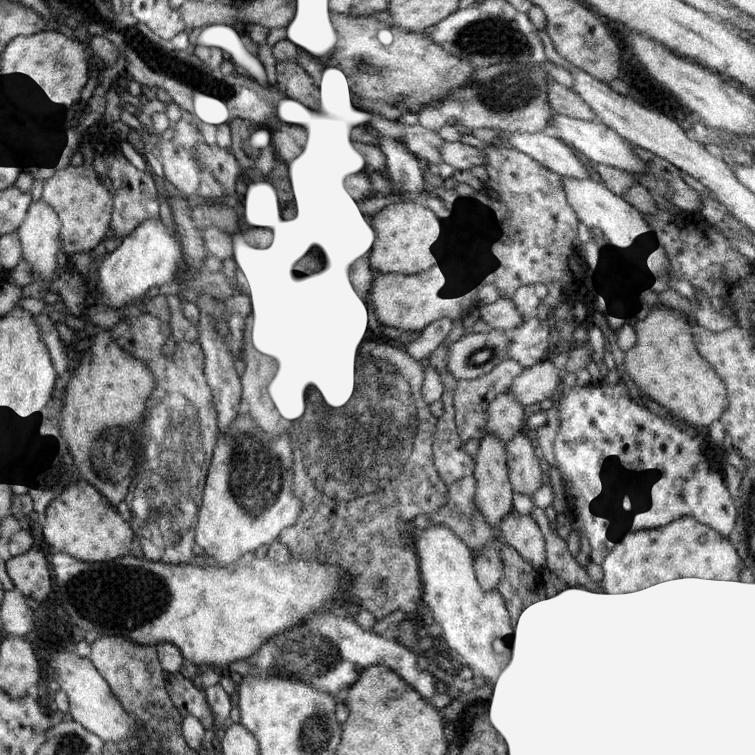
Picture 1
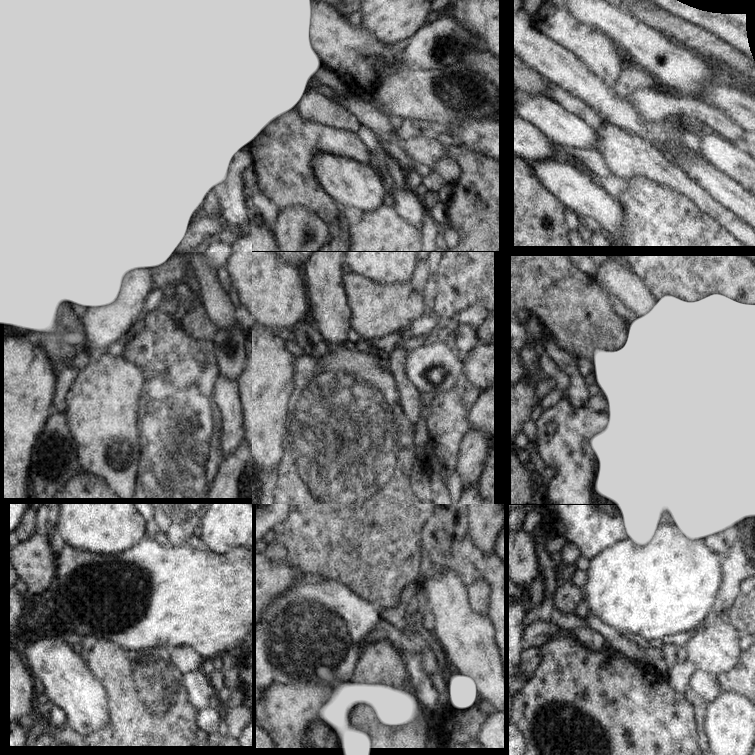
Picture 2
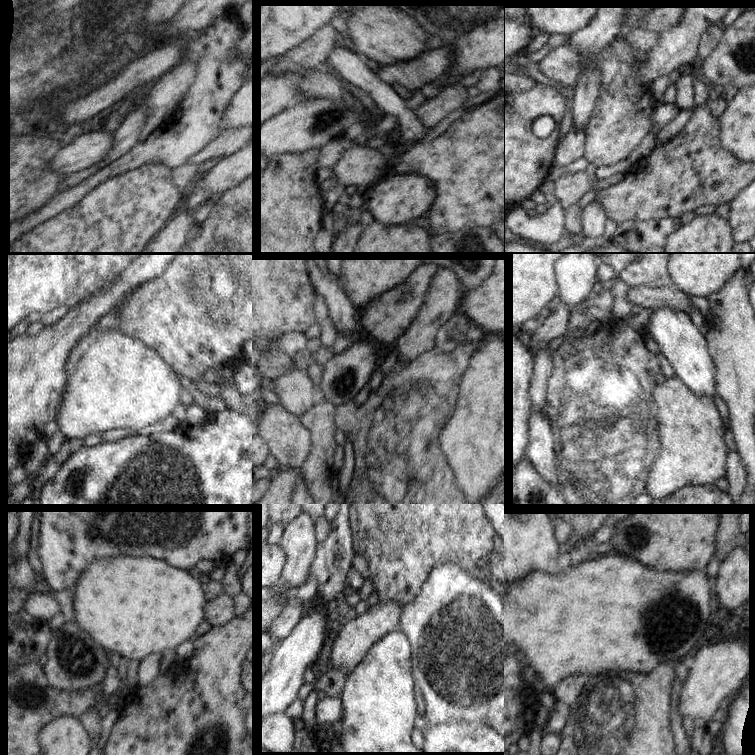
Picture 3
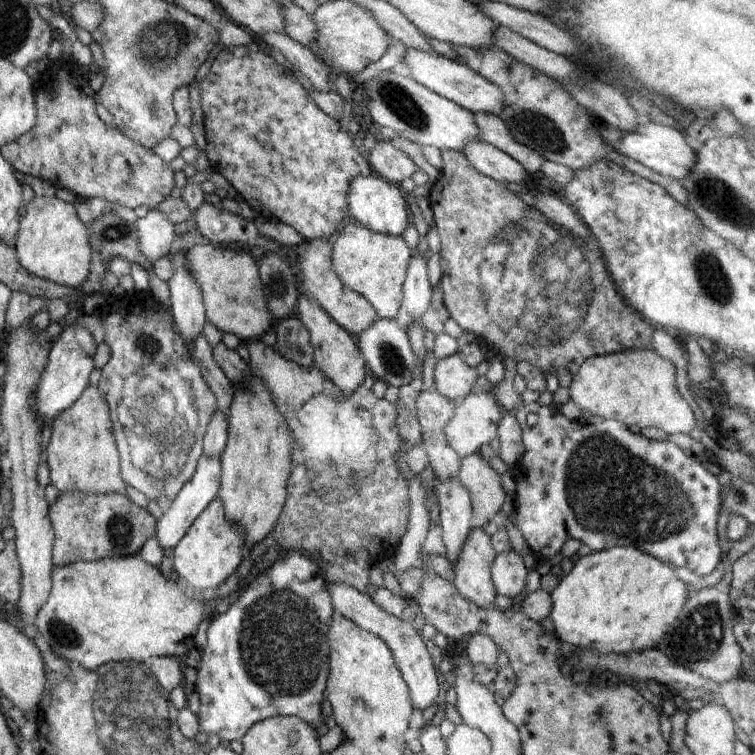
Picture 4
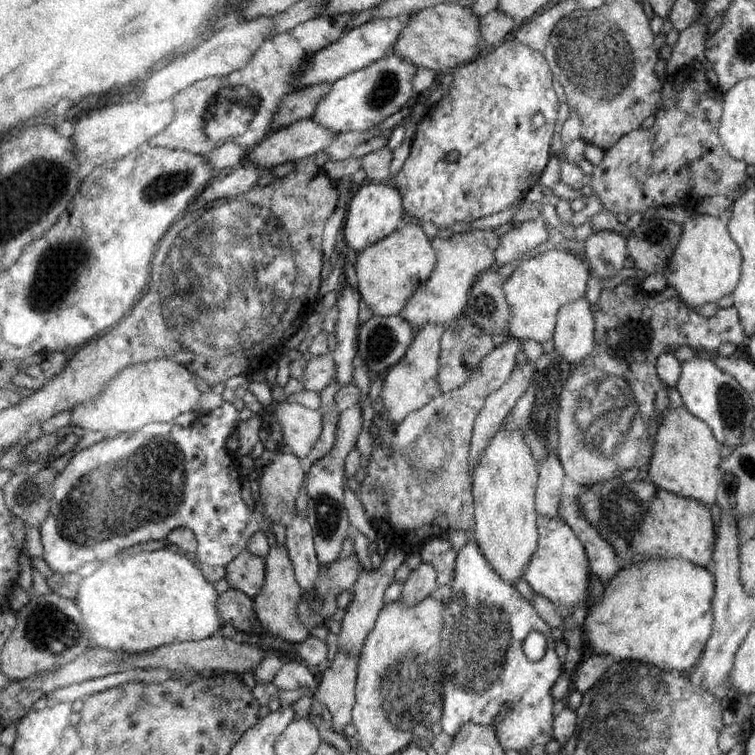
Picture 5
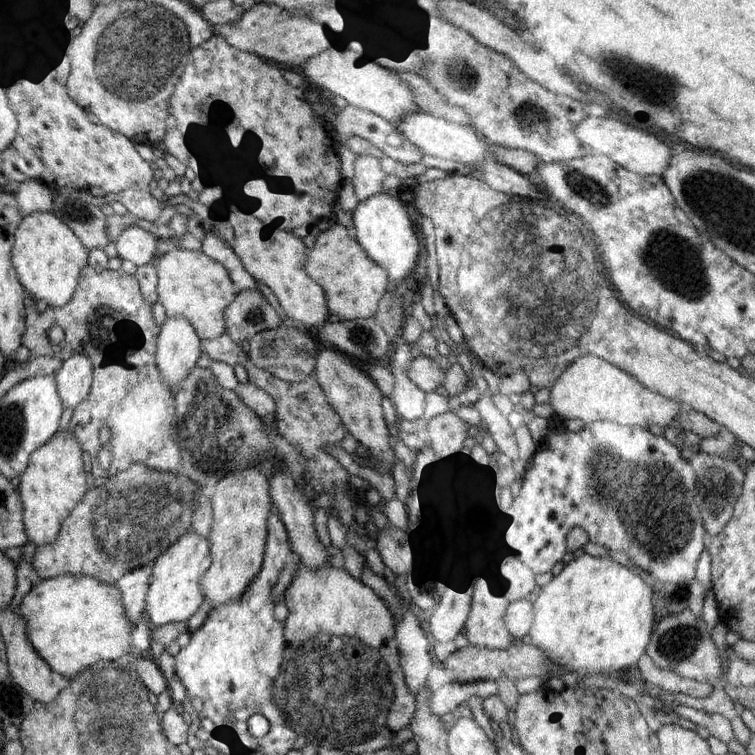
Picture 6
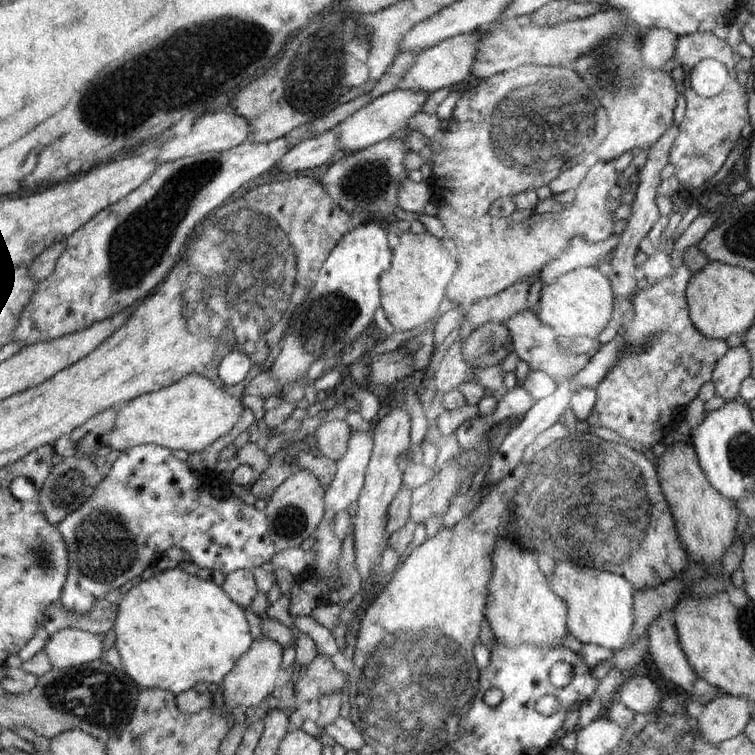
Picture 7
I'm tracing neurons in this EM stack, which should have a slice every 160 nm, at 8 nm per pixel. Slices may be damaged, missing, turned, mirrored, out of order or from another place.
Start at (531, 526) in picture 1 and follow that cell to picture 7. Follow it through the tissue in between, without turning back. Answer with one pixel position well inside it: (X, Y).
(240, 587)

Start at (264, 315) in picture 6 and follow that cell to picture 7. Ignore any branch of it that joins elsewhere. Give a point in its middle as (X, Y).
(534, 342)

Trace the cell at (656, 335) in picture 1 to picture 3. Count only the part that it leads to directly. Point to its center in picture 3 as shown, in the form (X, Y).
(111, 377)

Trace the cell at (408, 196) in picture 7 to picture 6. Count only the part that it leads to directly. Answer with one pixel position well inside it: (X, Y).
(368, 183)

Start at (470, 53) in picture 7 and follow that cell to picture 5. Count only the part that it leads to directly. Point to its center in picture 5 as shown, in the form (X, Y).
(362, 100)

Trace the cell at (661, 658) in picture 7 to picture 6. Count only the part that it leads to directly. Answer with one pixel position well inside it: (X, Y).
(134, 587)

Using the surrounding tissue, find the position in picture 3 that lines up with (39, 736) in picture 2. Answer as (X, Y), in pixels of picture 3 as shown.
(713, 749)

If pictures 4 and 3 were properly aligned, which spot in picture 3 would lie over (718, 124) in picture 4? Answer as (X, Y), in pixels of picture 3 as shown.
(61, 125)

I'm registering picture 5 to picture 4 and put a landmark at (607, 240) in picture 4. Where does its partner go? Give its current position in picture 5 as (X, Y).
(150, 237)

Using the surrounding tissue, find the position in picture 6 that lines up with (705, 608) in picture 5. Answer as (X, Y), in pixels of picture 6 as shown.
(47, 613)

